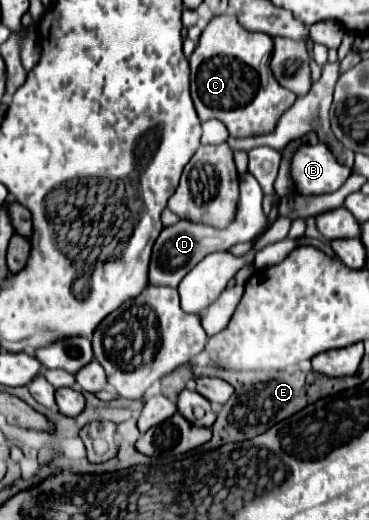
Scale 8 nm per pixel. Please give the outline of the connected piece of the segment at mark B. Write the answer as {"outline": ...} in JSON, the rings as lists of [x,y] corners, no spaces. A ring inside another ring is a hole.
{"outline":[[[303,144],[291,158],[291,178],[301,196],[331,194],[343,186],[351,168],[337,162],[325,144]]]}

